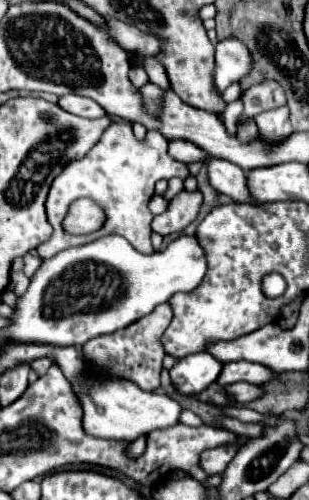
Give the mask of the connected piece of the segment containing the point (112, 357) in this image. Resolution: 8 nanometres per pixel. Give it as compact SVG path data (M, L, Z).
M159 305L155 313L149 313L147 317L141 317L135 321L135 325L129 325L127 329L115 331L111 335L95 337L83 345L83 353L87 355L87 361L91 365L91 371L97 371L99 375L113 375L113 377L127 377L135 381L145 391L155 391L159 387L159 375L161 375L161 363L163 363L163 347L159 345L161 335L169 327L173 319L173 311L167 305Z

